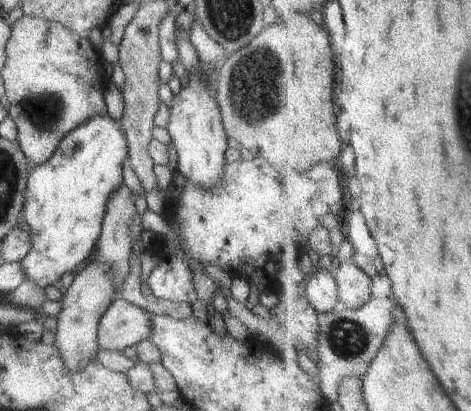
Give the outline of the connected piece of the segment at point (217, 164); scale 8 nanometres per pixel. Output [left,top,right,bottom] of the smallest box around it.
[167,75,228,189]

